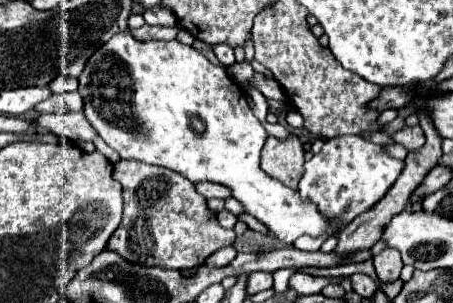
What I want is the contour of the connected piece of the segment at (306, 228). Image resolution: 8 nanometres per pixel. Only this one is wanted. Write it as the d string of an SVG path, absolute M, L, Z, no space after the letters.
M120 32L120 34L114 36L108 44L104 44L98 52L94 52L94 56L88 60L88 64L86 64L86 68L84 68L82 76L80 76L80 88L78 88L78 90L80 90L80 94L82 94L82 98L84 98L84 116L86 116L86 120L88 120L90 126L98 132L98 136L100 136L110 148L114 148L114 150L120 154L122 160L142 160L142 162L146 162L146 164L154 164L154 166L168 168L168 170L174 170L174 172L186 176L186 178L188 178L190 182L194 182L194 184L208 180L208 182L216 182L216 184L222 184L222 186L230 188L232 198L236 198L236 200L244 206L244 210L246 210L248 214L252 214L258 222L262 222L262 224L264 224L282 244L286 244L286 246L292 246L298 236L304 236L304 234L318 236L318 234L322 234L322 232L328 228L328 220L318 212L318 208L314 208L310 202L302 202L296 190L286 188L282 182L270 178L270 176L260 168L260 150L262 150L262 146L264 146L264 142L266 142L266 138L268 138L268 134L266 134L262 122L254 116L254 112L252 112L252 108L248 106L246 98L244 98L244 102L242 102L242 90L240 90L238 86L234 86L234 82L232 82L230 76L224 72L224 68L212 64L206 56L202 56L202 54L200 54L198 50L194 50L192 46L180 44L180 42L176 42L176 40L170 40L170 42L154 42L154 40L152 40L152 42L138 42L138 40L134 40L128 32Z

